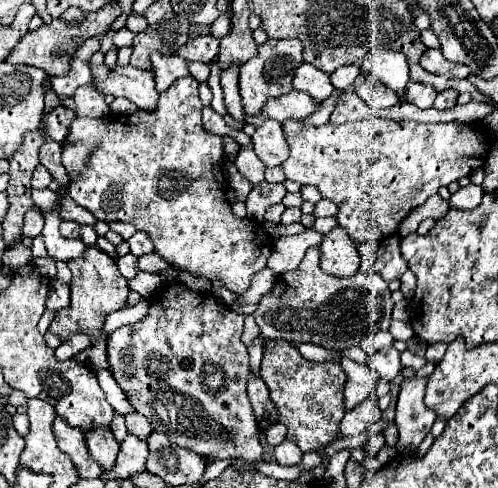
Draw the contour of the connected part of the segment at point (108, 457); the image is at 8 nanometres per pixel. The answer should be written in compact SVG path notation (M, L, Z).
M97 428L97 432L89 432L87 446L91 456L103 466L103 470L113 468L119 452L119 444L109 428Z

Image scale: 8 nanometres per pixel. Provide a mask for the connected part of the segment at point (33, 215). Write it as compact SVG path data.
M29 210L23 220L23 236L35 238L37 234L41 234L41 230L43 230L43 214Z

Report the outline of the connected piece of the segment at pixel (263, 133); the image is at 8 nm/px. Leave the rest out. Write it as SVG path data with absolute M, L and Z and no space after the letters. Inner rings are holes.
M265 120L257 128L257 132L253 134L251 140L255 144L257 156L269 168L281 166L287 160L287 156L289 156L287 140L285 140L285 134L281 130L281 124L277 124L277 120Z

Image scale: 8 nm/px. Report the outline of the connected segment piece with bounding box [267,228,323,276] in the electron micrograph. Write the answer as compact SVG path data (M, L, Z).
M307 228L305 232L301 234L295 234L295 236L285 236L285 238L279 238L275 242L275 248L269 256L269 268L275 272L275 276L281 276L285 272L291 272L299 266L299 262L303 260L305 256L305 250L313 244L321 244L323 242L323 234Z

